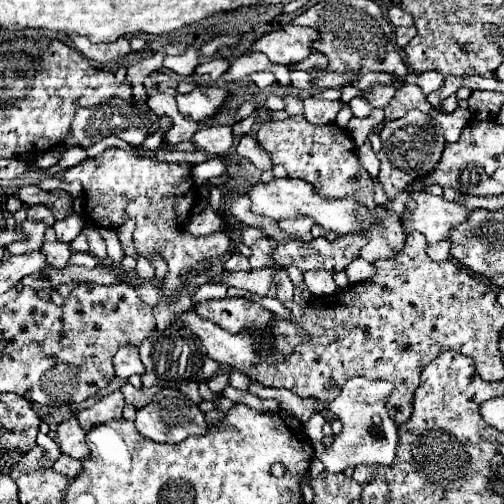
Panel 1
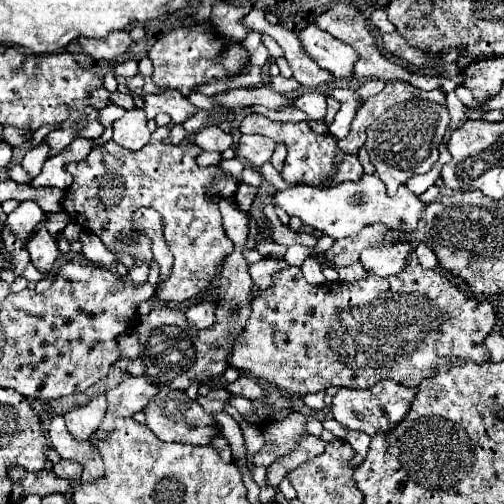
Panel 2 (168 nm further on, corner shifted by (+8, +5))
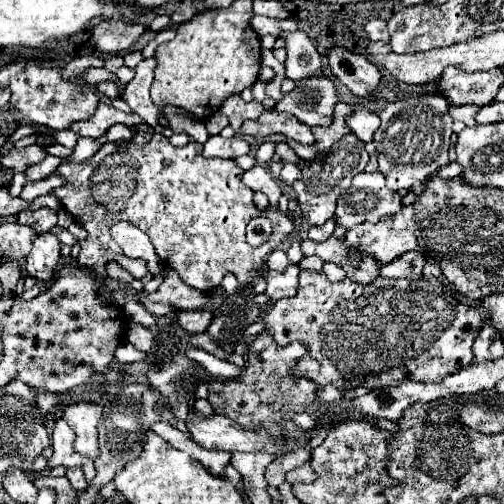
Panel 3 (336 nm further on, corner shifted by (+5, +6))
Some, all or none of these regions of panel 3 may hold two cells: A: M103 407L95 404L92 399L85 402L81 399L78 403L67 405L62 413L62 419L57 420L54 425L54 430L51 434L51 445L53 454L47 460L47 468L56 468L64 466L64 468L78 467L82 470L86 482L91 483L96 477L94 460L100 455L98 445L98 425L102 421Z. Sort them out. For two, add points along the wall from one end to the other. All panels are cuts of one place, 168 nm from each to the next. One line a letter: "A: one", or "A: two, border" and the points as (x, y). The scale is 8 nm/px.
A: two, border (61, 419), (74, 432), (75, 437), (72, 447), (93, 461)

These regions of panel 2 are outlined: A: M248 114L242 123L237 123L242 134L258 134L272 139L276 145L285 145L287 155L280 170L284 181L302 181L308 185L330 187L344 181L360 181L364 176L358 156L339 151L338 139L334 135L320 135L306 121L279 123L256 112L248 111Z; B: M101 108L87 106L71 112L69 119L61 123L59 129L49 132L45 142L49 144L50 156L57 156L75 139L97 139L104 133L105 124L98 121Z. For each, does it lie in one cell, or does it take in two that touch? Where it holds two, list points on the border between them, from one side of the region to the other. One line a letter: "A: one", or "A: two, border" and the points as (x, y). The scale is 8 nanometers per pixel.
A: one
B: one

